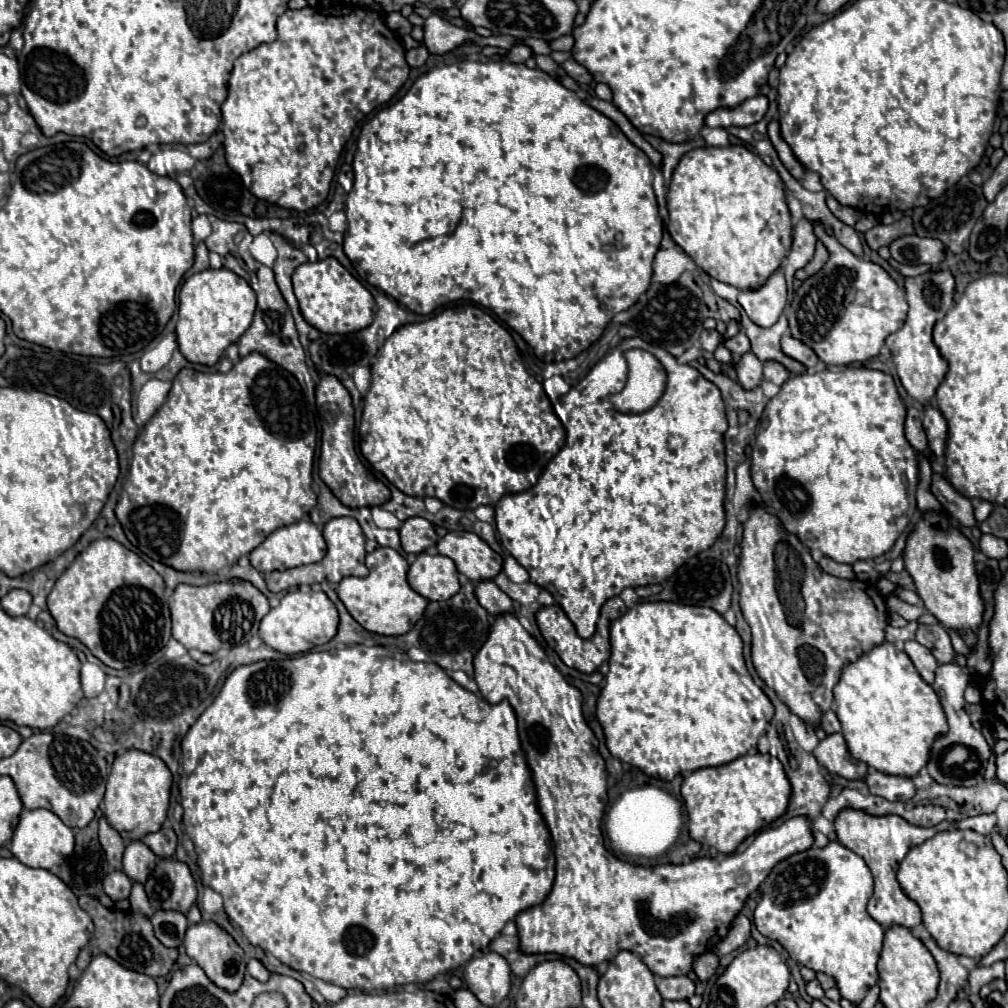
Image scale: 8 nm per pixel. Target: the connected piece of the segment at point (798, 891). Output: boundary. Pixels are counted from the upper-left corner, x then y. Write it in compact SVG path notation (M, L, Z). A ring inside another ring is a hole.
M837 841L825 847L809 847L779 861L761 889L761 901L755 909L755 927L761 935L781 943L789 957L813 971L823 971L837 981L837 987L851 1003L861 1003L867 991L879 981L877 959L883 945L883 927L867 913L867 899L873 893L873 877L865 861Z

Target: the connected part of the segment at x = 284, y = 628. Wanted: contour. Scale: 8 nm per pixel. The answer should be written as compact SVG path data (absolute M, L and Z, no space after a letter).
M297 589L285 593L279 605L263 617L259 627L259 637L263 639L265 645L273 647L283 655L299 655L311 651L317 645L329 643L337 635L337 625L339 625L337 609L323 591Z

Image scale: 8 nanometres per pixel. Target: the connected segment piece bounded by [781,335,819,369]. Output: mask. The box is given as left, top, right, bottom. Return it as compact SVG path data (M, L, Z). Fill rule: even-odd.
M785 335L785 337L781 339L781 349L783 349L783 353L785 353L787 357L799 361L799 363L805 365L807 369L815 369L815 367L819 365L817 355L815 355L807 345L799 343L797 339L791 339L789 335Z

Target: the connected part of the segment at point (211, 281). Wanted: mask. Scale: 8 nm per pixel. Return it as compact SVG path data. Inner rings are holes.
M207 269L185 279L179 291L177 343L183 357L191 363L213 367L223 351L235 343L251 325L255 313L255 293L247 281L233 271Z

